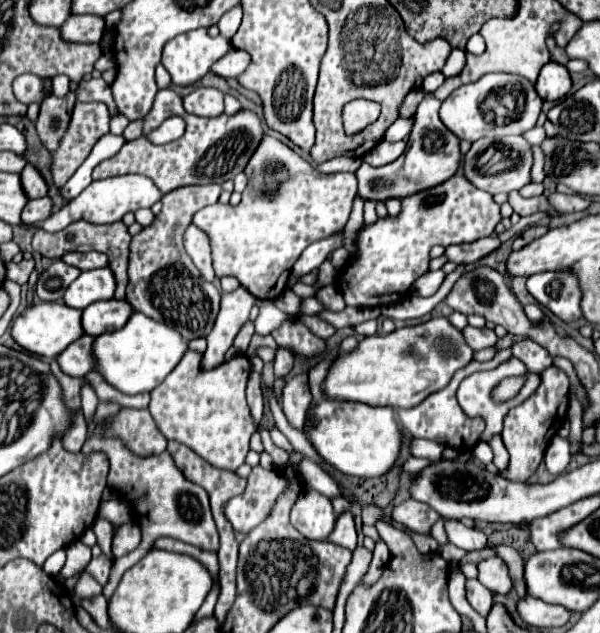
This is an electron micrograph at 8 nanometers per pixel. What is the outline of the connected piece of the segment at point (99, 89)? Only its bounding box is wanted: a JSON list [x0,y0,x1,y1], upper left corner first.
[76,78,110,104]

